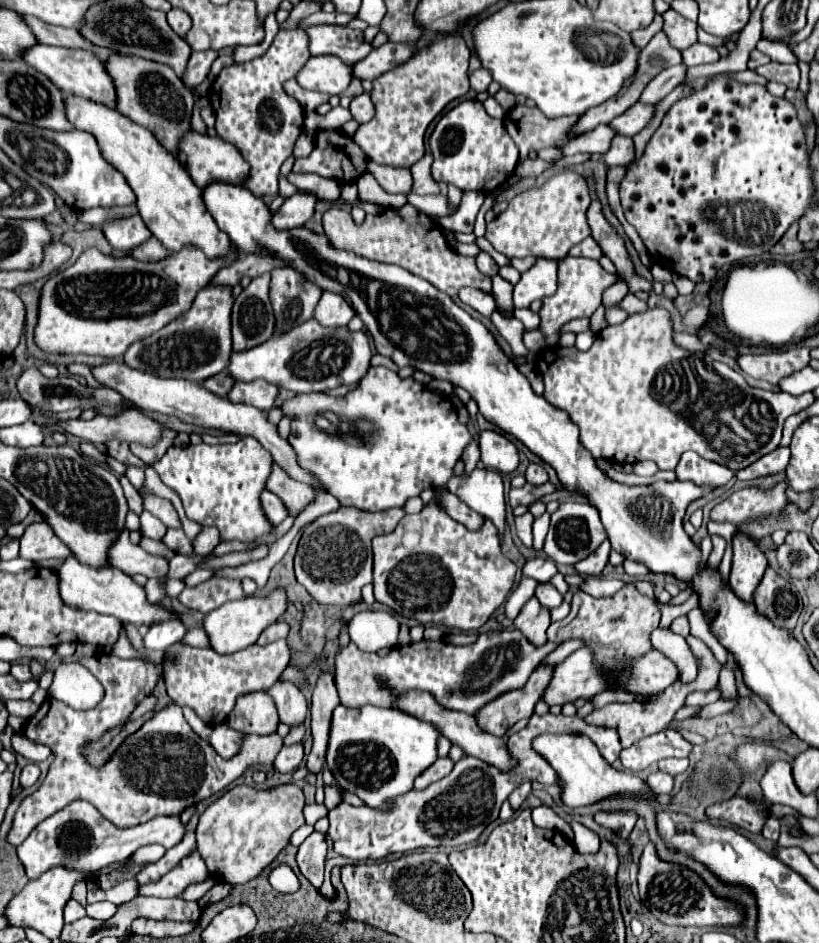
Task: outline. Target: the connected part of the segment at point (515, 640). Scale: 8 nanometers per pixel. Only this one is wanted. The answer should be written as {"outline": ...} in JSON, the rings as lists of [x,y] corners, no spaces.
{"outline":[[[514,627],[482,633],[472,645],[452,645],[444,639],[422,639],[420,643],[410,643],[406,647],[392,647],[386,657],[364,653],[350,641],[346,647],[338,647],[336,653],[336,687],[342,705],[346,707],[392,707],[402,693],[408,689],[418,689],[434,695],[444,709],[476,715],[484,703],[498,699],[506,691],[524,687],[528,675],[532,675],[542,659],[556,647],[556,643],[534,647]]]}

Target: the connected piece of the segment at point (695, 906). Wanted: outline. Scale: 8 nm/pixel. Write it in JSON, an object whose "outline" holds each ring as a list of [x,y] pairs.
{"outline":[[[652,843],[644,847],[644,853],[638,861],[638,889],[640,901],[644,907],[666,925],[682,925],[682,927],[728,927],[742,923],[742,907],[724,901],[712,895],[706,883],[686,867],[660,861]]]}

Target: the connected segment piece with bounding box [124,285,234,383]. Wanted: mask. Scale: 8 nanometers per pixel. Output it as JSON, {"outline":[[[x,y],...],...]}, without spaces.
{"outline":[[[208,285],[202,289],[192,309],[174,319],[168,327],[156,331],[140,343],[134,343],[124,361],[140,371],[152,373],[156,377],[172,377],[172,379],[188,379],[194,383],[202,383],[212,375],[226,371],[228,355],[232,353],[232,337],[230,337],[230,313],[232,313],[232,287],[228,285]]]}

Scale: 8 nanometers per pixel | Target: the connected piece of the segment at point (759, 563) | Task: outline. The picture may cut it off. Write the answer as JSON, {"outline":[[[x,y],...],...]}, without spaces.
{"outline":[[[740,531],[732,535],[732,551],[734,559],[730,571],[730,585],[740,599],[752,601],[752,593],[756,591],[756,585],[760,583],[768,567],[766,555],[762,553],[756,537]]]}

